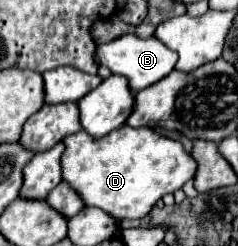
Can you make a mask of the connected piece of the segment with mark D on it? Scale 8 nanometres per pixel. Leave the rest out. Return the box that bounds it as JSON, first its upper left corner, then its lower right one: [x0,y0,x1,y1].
[61,127,197,219]

